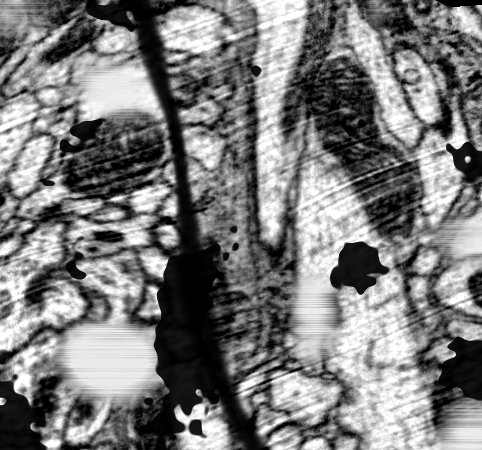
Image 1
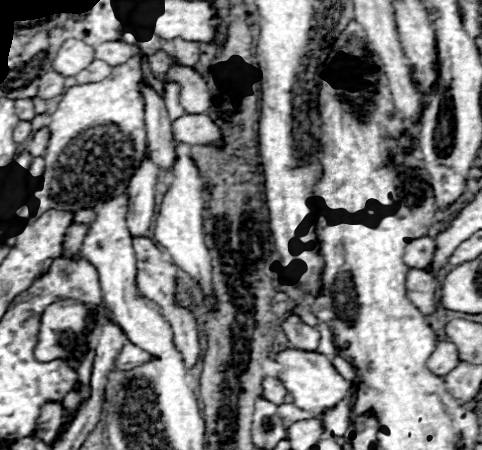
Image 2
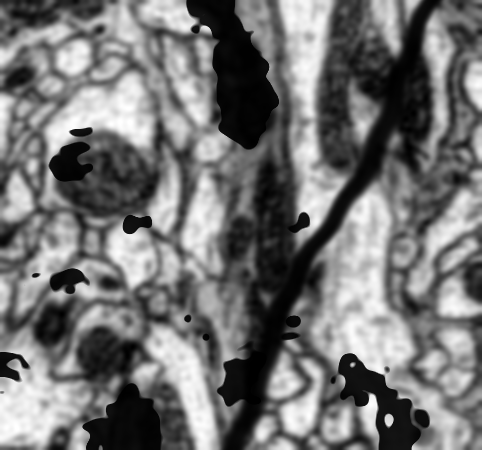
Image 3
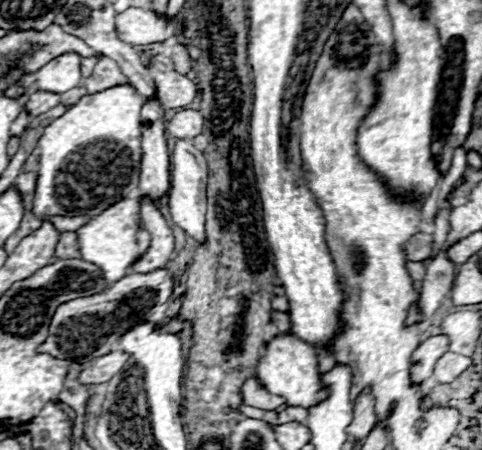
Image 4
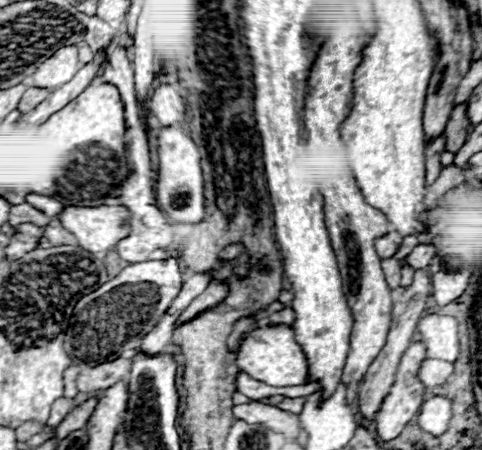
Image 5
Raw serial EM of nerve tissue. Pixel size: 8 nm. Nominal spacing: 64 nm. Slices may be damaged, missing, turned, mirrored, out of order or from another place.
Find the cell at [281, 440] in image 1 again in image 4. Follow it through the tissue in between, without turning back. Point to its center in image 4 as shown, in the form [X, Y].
[293, 437]

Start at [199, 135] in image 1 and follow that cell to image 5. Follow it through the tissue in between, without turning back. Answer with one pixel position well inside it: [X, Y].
[166, 106]

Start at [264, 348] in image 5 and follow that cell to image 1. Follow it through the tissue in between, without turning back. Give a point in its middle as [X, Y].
[310, 398]

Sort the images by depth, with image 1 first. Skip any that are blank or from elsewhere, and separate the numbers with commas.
1, 2, 3, 4, 5

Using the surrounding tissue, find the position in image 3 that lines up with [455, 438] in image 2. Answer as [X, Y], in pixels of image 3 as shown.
[451, 440]

